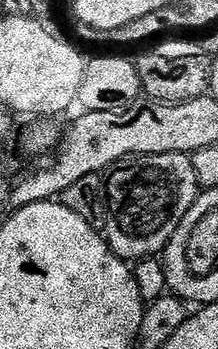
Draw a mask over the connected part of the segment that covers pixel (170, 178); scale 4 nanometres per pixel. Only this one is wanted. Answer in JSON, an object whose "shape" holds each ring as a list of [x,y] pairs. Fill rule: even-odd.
{"shape":[[[187,154],[129,158],[111,168],[107,176],[106,218],[102,224],[102,234],[113,253],[125,261],[159,256],[201,190],[194,165]]]}

